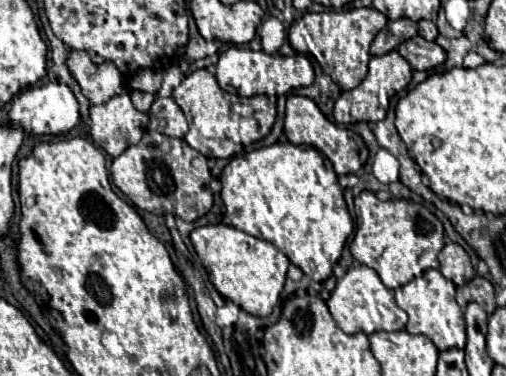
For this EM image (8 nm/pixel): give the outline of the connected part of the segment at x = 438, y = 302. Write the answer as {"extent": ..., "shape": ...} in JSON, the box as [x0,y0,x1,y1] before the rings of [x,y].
{"extent":[395,270,465,350],"shape":[[[427,270],[421,278],[407,282],[395,290],[395,300],[401,310],[407,312],[407,332],[427,336],[439,350],[465,346],[465,318],[455,300],[456,286],[439,270]]]}

